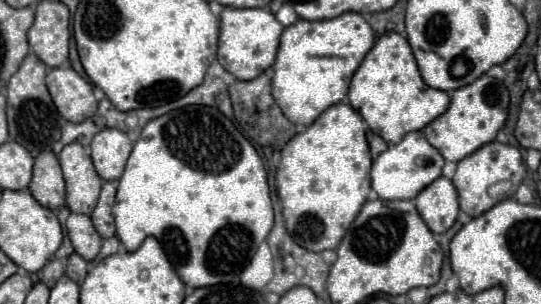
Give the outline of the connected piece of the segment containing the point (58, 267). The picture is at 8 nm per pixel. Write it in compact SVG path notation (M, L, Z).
M54 258L54 260L50 260L50 262L42 268L42 278L40 278L40 280L42 280L48 288L52 288L54 282L56 282L64 272L66 272L66 264L64 264L64 260Z

